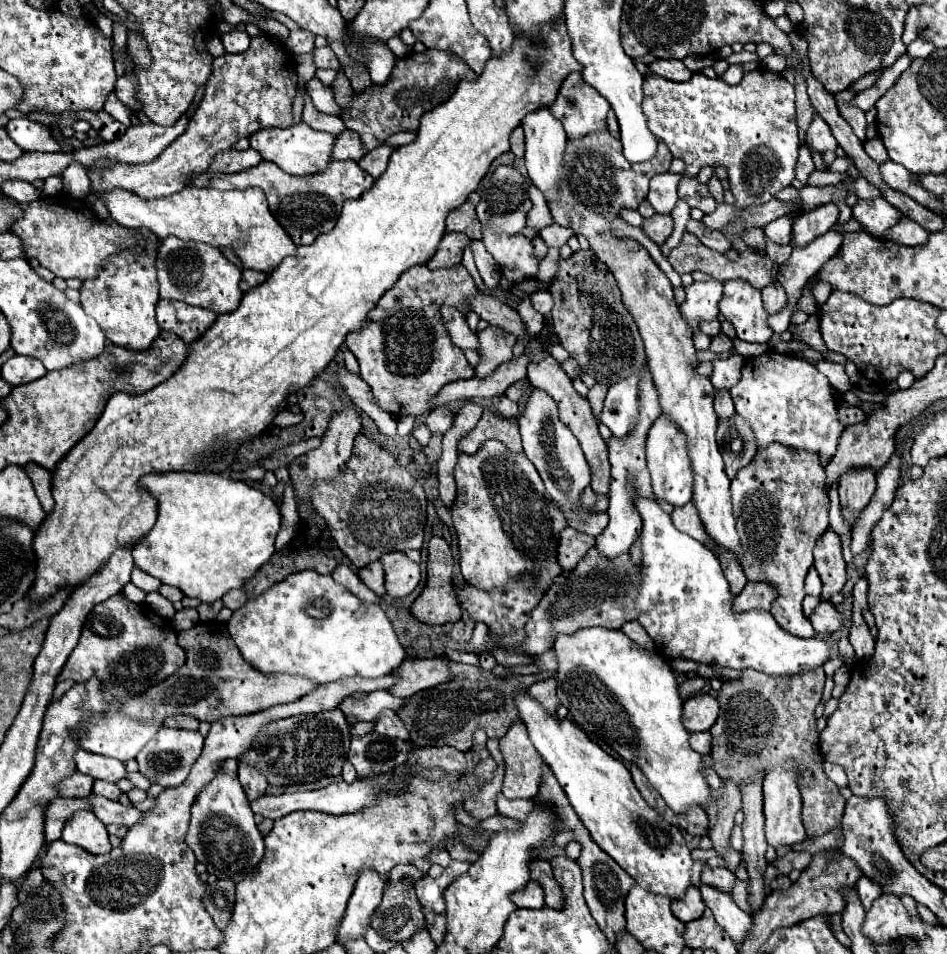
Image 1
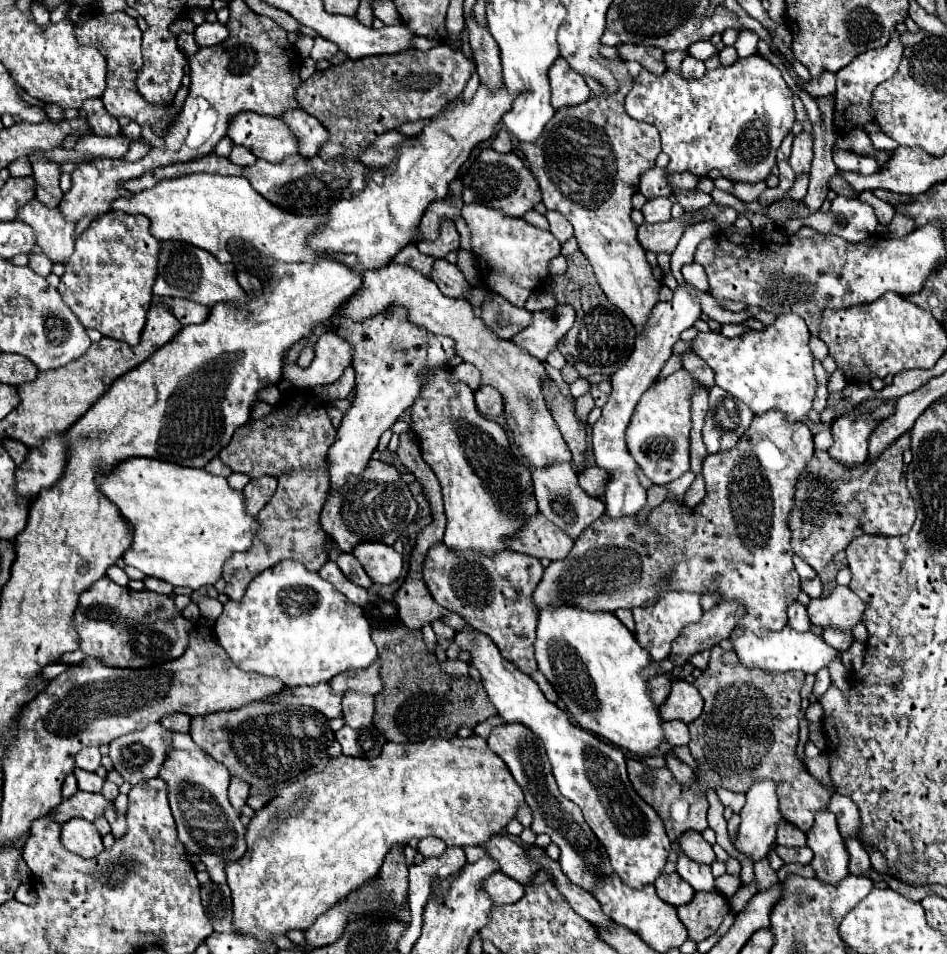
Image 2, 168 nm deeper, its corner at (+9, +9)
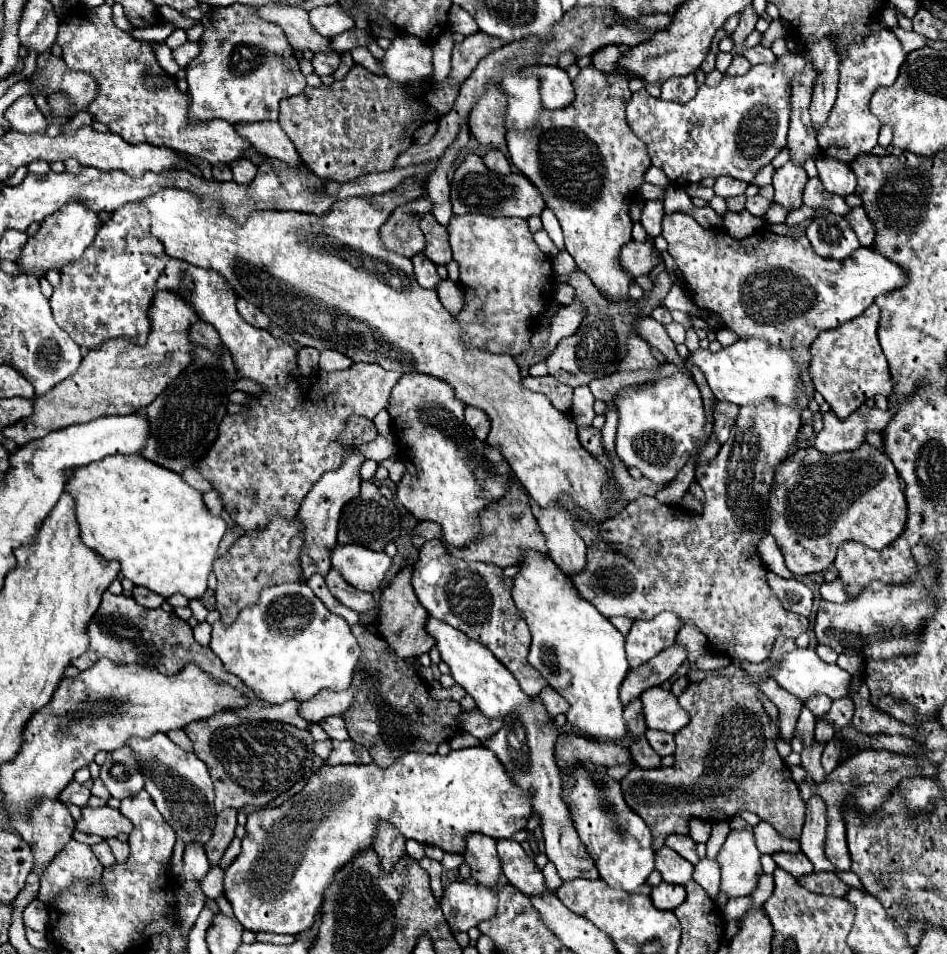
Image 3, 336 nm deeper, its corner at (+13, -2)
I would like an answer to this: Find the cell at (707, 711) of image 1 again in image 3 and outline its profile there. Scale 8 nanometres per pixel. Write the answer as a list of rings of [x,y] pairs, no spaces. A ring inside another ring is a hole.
[[[660,686],[648,688],[640,698],[646,708],[648,728],[676,734],[680,728],[684,728],[690,722],[688,712],[682,710],[678,698],[670,690],[664,690]]]

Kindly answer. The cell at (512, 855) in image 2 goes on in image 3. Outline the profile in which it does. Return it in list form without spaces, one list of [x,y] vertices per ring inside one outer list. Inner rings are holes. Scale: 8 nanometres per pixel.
[[[482,834],[468,836],[464,860],[470,864],[472,876],[478,884],[488,886],[488,888],[498,884],[498,880],[502,876],[502,864],[498,858],[494,838],[488,838]]]

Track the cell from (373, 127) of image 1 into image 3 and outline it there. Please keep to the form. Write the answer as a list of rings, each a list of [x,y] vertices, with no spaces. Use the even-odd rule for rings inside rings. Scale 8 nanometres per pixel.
[[[476,32],[454,46],[452,70],[442,84],[426,78],[416,84],[400,84],[388,76],[378,76],[356,64],[350,72],[330,86],[306,86],[302,94],[280,100],[282,130],[294,138],[294,146],[304,164],[320,178],[334,182],[350,182],[370,172],[384,172],[394,166],[394,156],[412,144],[412,134],[426,122],[444,116],[460,90],[460,84],[472,74],[476,64],[502,42]],[[470,40],[478,40],[478,46]]]

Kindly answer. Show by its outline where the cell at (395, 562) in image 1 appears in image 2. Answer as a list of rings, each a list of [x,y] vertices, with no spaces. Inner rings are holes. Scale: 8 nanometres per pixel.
[[[368,541],[362,545],[356,545],[352,549],[352,555],[362,563],[364,571],[374,583],[388,585],[394,583],[400,577],[402,571],[402,555],[394,551],[394,547]]]

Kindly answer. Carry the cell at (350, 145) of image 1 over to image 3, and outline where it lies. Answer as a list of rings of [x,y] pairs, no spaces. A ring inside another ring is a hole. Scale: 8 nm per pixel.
[[[266,120],[266,122],[254,122],[254,124],[236,124],[236,130],[250,140],[256,150],[264,152],[270,158],[278,158],[290,166],[300,166],[300,154],[296,152],[294,142],[286,136],[286,132],[280,128],[278,122]]]

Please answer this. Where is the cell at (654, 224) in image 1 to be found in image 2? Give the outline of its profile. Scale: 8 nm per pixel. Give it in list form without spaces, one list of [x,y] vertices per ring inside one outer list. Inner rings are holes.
[[[656,197],[656,199],[650,199],[644,207],[642,207],[642,213],[644,213],[644,221],[646,223],[662,223],[662,221],[670,221],[670,199],[666,197]]]

